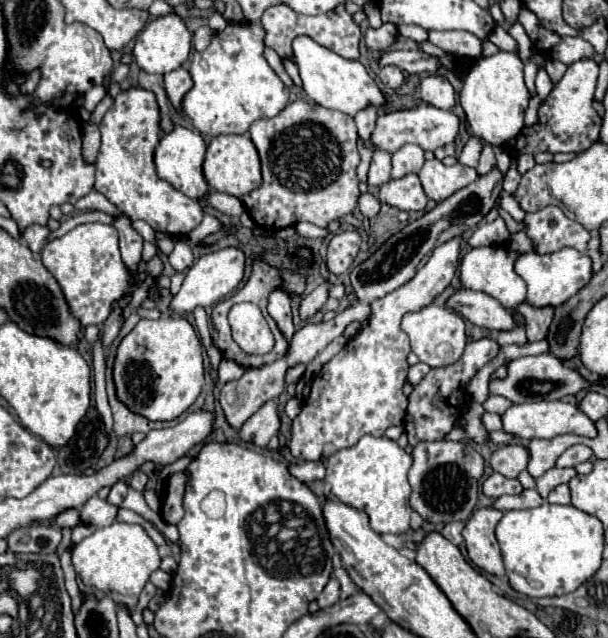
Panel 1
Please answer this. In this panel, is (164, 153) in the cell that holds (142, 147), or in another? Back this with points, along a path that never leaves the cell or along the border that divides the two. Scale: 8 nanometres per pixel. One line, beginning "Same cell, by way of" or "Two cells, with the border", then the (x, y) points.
Two cells, with the border (162, 133), (159, 144), (154, 149), (153, 154), (157, 176), (161, 180), (169, 182), (173, 188), (183, 192), (185, 196), (200, 201)

